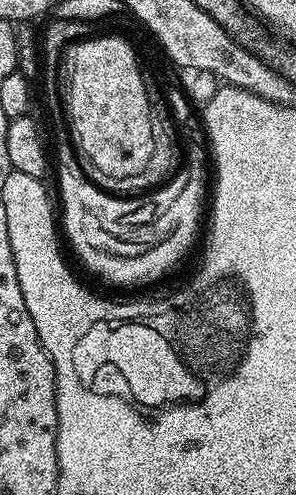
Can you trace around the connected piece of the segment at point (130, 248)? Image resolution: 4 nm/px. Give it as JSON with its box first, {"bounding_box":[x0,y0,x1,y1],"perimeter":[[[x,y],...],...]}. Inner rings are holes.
{"bounding_box":[60,91,210,289],"perimeter":[[[180,91],[170,95],[170,106],[182,136],[182,162],[175,174],[164,181],[168,183],[150,192],[144,203],[140,199],[119,199],[95,187],[84,176],[80,168],[81,160],[75,150],[69,149],[60,155],[63,234],[66,239],[68,234],[77,257],[94,274],[101,275],[108,283],[117,283],[115,286],[120,289],[140,289],[145,284],[159,284],[159,279],[192,247],[190,236],[184,235],[180,239],[188,223],[187,207],[192,211],[200,211],[203,207],[205,210],[206,207],[204,190],[210,187],[210,151],[206,146],[206,132],[201,116],[192,115],[187,97]]]}

